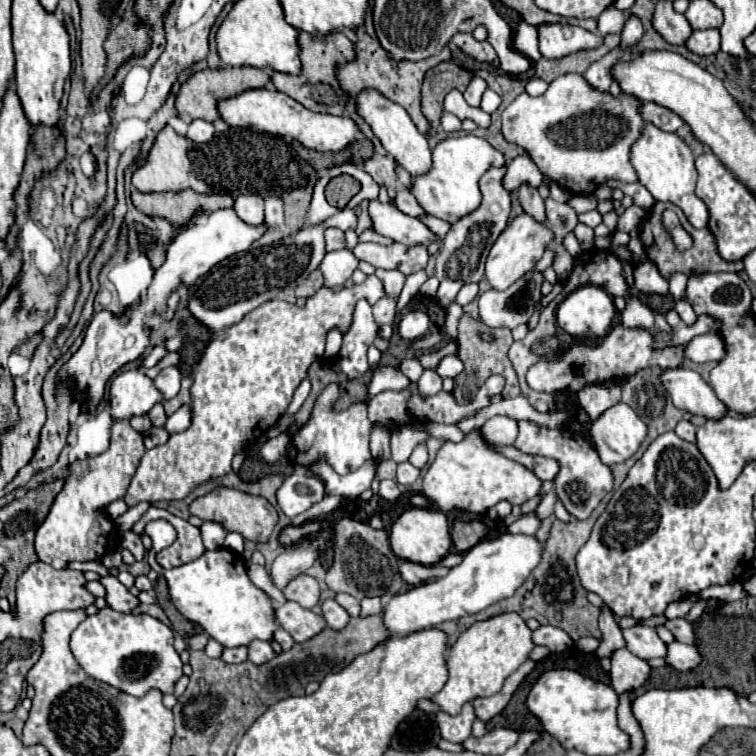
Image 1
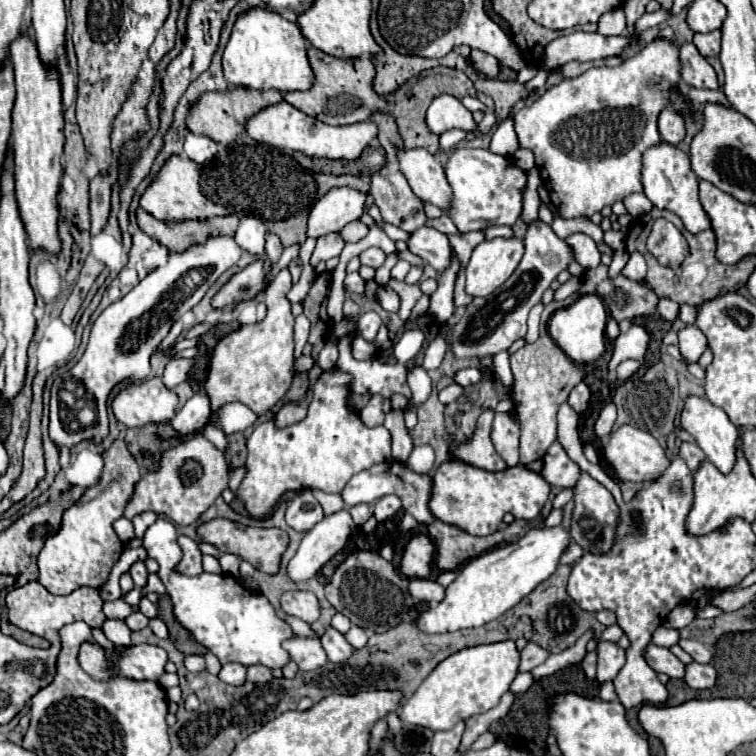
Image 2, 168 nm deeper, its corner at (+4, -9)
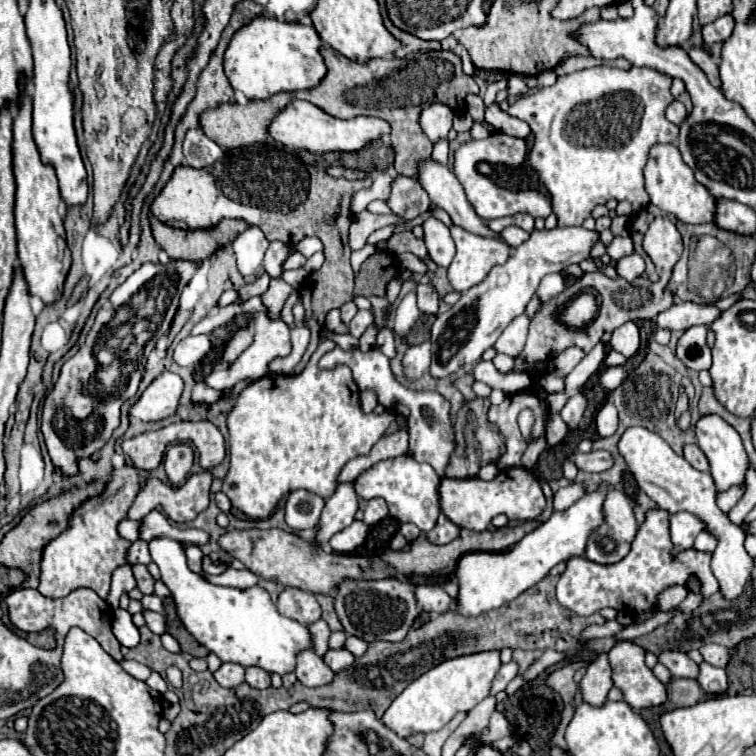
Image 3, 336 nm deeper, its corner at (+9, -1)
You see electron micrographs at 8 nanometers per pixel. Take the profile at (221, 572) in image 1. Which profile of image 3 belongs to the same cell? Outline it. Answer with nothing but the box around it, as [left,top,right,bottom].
[148,537,312,675]

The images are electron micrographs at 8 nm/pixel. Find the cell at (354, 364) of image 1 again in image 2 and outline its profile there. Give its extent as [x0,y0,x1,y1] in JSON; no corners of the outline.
[337,335,411,407]

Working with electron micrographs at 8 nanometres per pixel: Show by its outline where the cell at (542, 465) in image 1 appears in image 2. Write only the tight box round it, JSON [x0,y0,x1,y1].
[541,441,581,489]

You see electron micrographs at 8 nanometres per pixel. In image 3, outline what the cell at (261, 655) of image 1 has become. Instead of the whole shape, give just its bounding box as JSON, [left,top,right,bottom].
[246,667,270,689]

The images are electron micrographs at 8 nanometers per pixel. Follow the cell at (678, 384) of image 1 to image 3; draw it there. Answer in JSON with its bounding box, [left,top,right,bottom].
[694,413,748,491]

